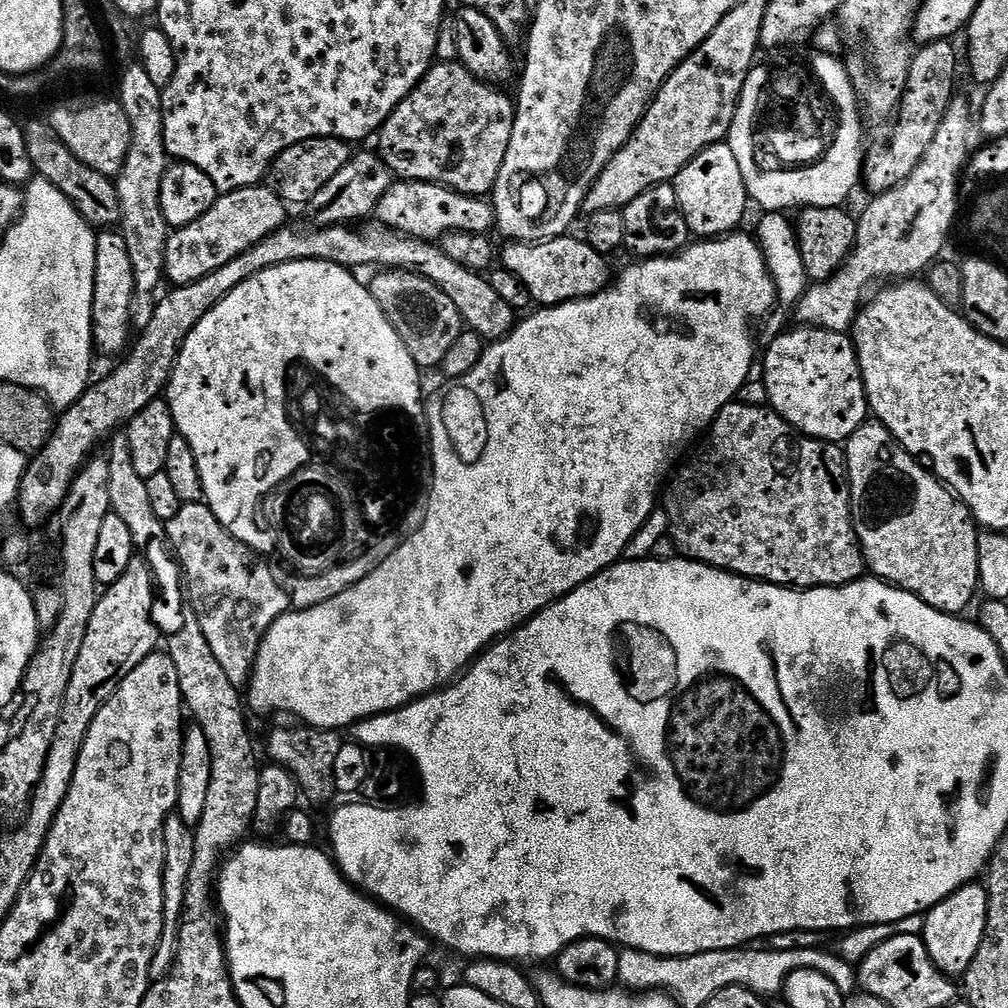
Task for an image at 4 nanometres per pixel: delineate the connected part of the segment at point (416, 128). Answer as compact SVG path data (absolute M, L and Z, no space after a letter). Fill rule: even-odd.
M451 62L452 64L440 63L433 63L432 67L428 69L428 73L416 85L416 89L393 110L390 118L386 118L386 122L380 127L378 133L378 141L380 140L378 155L386 162L386 166L392 171L393 177L397 181L430 182L431 184L441 184L447 188L453 188L455 192L461 192L467 196L487 197L492 189L496 187L498 170L502 170L502 162L506 162L506 150L510 146L510 134L514 130L514 118L516 117L516 106L513 97L511 95L509 97L503 96L500 93L503 91L499 87L485 84L484 81L479 80L473 72L466 70L463 64L459 62Z

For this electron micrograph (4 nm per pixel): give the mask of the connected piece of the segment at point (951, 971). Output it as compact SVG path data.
M973 882L958 889L953 896L946 897L941 904L936 904L923 917L924 932L922 939L934 966L945 976L960 978L971 969L974 954L982 946L988 917L988 889L983 883Z

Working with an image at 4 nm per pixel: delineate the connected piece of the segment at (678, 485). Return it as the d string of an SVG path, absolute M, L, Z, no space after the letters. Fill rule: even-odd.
M739 402L727 404L716 415L703 440L704 445L701 446L700 453L684 469L681 467L671 477L662 496L663 511L668 513L670 535L677 549L687 559L697 560L700 564L709 564L712 568L721 568L724 572L733 572L735 576L749 576L752 580L763 580L766 584L781 584L784 588L801 590L805 588L841 588L843 584L853 584L865 575L866 565L864 552L860 549L860 533L852 521L848 458L845 449L839 443L805 436L797 428L787 424L780 415L772 411L771 407L755 408Z

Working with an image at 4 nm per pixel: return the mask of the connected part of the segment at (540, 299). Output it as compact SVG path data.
M565 234L553 240L542 240L538 244L508 242L503 245L504 253L499 253L499 263L512 272L530 290L533 301L540 306L565 304L571 300L590 298L609 287L609 261L598 250L591 248L583 238Z

